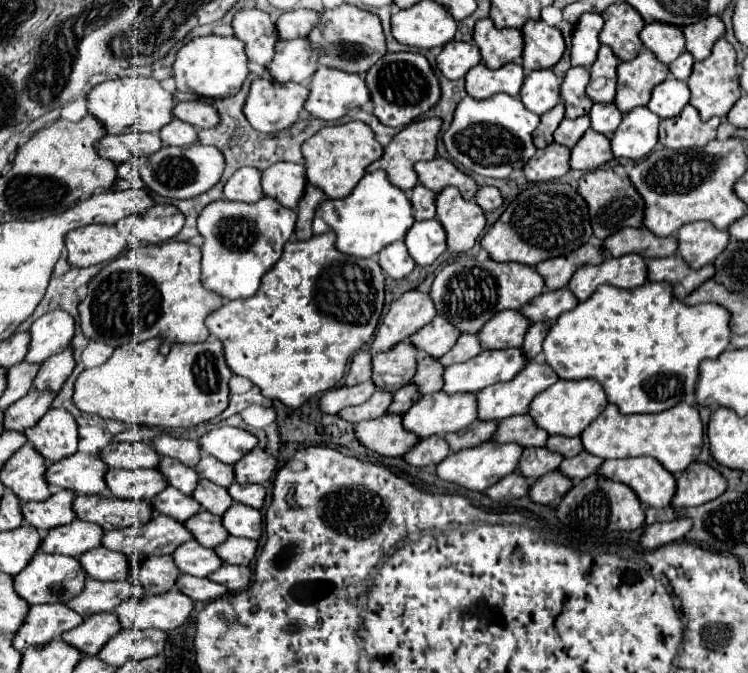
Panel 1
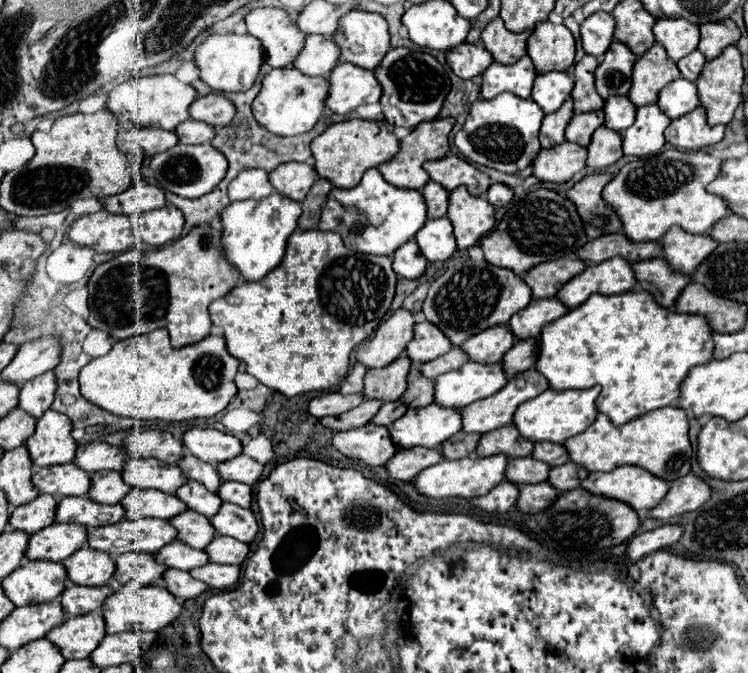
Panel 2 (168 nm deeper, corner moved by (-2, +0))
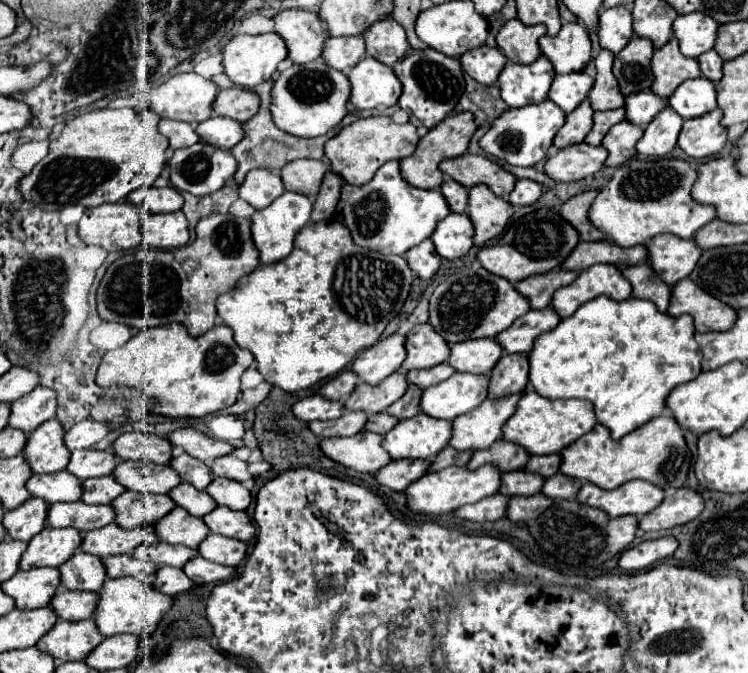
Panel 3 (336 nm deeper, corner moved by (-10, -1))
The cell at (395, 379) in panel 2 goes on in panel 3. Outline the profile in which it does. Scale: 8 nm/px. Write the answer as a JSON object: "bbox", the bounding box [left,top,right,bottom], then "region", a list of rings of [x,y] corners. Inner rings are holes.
{"bbox":[344,371,408,413],"region":[[[396,371],[392,377],[388,377],[388,381],[382,381],[380,385],[360,383],[354,389],[352,397],[348,397],[344,407],[348,411],[362,409],[366,413],[380,413],[386,411],[394,401],[398,401],[406,393],[406,389],[408,389],[406,373]]]}

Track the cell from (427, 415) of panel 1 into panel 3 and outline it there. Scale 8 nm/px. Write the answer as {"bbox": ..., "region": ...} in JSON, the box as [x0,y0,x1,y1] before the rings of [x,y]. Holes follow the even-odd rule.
{"bbox":[382,413,452,459],"region":[[[418,413],[410,419],[398,421],[396,427],[384,435],[382,445],[392,459],[434,459],[450,443],[450,439],[452,439],[452,421],[442,421]]]}

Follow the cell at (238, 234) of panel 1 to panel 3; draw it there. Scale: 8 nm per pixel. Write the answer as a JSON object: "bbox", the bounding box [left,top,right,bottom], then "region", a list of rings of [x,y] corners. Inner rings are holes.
{"bbox":[250,191,312,265],"region":[[[290,191],[282,193],[268,207],[254,211],[250,217],[252,243],[254,243],[254,249],[260,253],[260,263],[272,265],[276,261],[282,261],[292,251],[296,233],[310,221],[310,213],[312,213],[312,199],[300,193],[290,193]]]}

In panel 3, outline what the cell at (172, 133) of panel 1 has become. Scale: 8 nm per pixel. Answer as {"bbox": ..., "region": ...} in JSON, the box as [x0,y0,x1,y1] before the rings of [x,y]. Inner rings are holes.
{"bbox":[196,115,242,149],"region":[[[214,115],[214,117],[206,119],[204,123],[198,123],[196,133],[200,135],[202,143],[208,143],[208,145],[214,145],[220,149],[230,149],[242,137],[240,123],[236,123],[228,117],[220,117],[220,115]]]}

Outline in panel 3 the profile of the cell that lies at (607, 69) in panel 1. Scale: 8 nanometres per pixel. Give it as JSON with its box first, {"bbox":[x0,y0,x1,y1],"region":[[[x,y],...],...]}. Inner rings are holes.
{"bbox":[614,37,654,97],"region":[[[632,37],[628,45],[616,55],[614,59],[614,75],[618,79],[620,93],[628,97],[630,93],[646,91],[652,85],[652,71],[650,71],[650,57],[654,49],[642,37]]]}

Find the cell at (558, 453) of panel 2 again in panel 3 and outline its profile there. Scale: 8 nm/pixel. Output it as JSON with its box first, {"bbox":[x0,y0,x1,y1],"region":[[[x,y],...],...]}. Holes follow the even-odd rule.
{"bbox":[524,453,560,477],"region":[[[552,453],[552,455],[532,455],[528,465],[524,467],[526,471],[532,473],[540,473],[544,477],[550,477],[554,473],[560,471],[560,453]]]}

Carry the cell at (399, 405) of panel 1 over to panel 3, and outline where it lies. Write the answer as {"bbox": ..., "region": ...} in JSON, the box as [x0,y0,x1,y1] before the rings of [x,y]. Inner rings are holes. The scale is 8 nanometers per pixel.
{"bbox":[366,413,398,435],"region":[[[376,413],[376,415],[370,415],[370,417],[368,417],[366,431],[386,435],[386,433],[396,425],[396,423],[398,423],[396,417],[392,417],[392,415],[388,415],[388,413]]]}

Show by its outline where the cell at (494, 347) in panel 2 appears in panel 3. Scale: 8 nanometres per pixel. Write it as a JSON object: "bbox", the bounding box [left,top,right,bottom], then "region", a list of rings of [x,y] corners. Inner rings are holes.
{"bbox":[448,339,504,375],"region":[[[496,339],[462,341],[460,345],[452,345],[448,363],[452,363],[452,367],[462,373],[490,375],[496,361],[502,357],[502,353],[504,349]]]}

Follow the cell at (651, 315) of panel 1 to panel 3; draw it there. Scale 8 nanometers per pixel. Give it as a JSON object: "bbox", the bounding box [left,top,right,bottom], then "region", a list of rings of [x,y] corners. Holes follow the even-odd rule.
{"bbox":[530,297,702,439],"region":[[[596,297],[584,303],[572,317],[562,319],[560,325],[542,333],[530,351],[530,383],[536,393],[548,399],[586,399],[594,403],[598,423],[606,425],[612,439],[638,429],[646,421],[658,417],[666,409],[666,397],[682,383],[696,379],[702,371],[702,347],[694,339],[696,327],[690,315],[670,317],[660,313],[652,301],[630,297],[626,301],[612,301]]]}

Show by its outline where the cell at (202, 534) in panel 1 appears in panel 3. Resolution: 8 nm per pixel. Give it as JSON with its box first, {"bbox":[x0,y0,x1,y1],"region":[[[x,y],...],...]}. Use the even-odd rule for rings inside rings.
{"bbox":[156,507,210,549],"region":[[[176,507],[168,517],[162,517],[156,525],[156,533],[164,543],[184,545],[198,549],[198,545],[208,537],[210,529],[202,519],[192,517],[186,509]]]}

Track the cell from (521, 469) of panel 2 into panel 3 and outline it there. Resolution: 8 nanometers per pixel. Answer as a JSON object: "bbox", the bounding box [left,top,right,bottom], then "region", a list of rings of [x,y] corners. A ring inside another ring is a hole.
{"bbox":[500,471,544,495],"region":[[[508,471],[502,473],[502,485],[500,485],[500,493],[504,495],[532,495],[532,493],[540,493],[544,485],[544,477],[536,475],[536,473],[528,473],[528,471]]]}

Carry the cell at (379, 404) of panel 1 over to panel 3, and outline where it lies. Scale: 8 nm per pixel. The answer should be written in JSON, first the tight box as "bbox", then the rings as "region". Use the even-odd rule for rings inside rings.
{"bbox":[310,411,368,437],"region":[[[346,411],[344,417],[334,419],[334,421],[312,421],[310,429],[318,435],[318,437],[348,437],[348,435],[356,435],[364,429],[368,421],[368,413],[364,411]]]}

